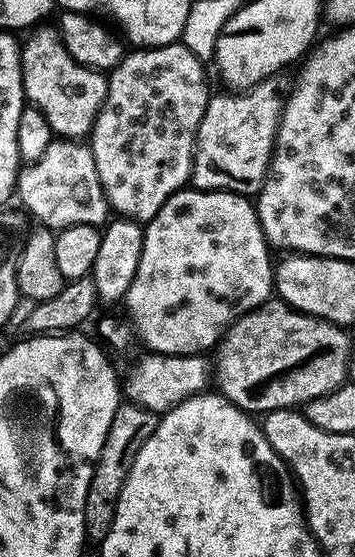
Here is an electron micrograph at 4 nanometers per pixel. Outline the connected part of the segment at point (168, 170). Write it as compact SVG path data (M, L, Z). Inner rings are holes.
M179 42L177 44L169 44L167 48L147 48L145 50L134 50L122 59L122 64L113 72L109 73L110 89L108 90L108 98L102 107L102 113L98 115L98 121L94 124L94 130L88 140L88 147L94 153L96 158L96 170L102 179L102 189L106 192L106 200L111 209L121 219L135 220L137 224L148 225L156 218L156 214L160 214L160 210L164 210L164 206L177 192L183 191L191 183L194 175L194 149L198 147L198 131L204 122L204 114L210 105L212 89L206 81L207 65L199 60L192 50L186 48L185 44Z

